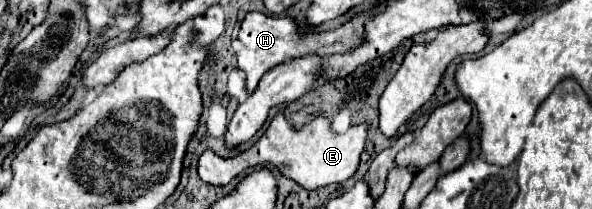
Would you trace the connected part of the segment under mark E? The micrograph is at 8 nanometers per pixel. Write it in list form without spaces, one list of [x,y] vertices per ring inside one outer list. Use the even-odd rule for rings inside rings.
[[[276,114],[272,118],[268,130],[260,136],[260,140],[252,148],[236,154],[234,158],[222,158],[216,152],[212,152],[210,148],[206,148],[198,160],[198,174],[208,184],[224,186],[234,176],[238,176],[242,170],[246,170],[250,166],[274,164],[274,166],[278,166],[278,170],[282,174],[286,174],[288,178],[292,178],[306,190],[314,190],[318,186],[338,184],[338,182],[344,182],[350,176],[354,176],[354,172],[358,170],[358,164],[360,164],[360,154],[366,144],[366,134],[368,134],[368,124],[356,124],[356,126],[350,126],[348,132],[336,134],[336,132],[332,132],[328,118],[324,118],[324,116],[316,116],[314,120],[306,122],[300,130],[296,130],[288,124],[284,114]]]

